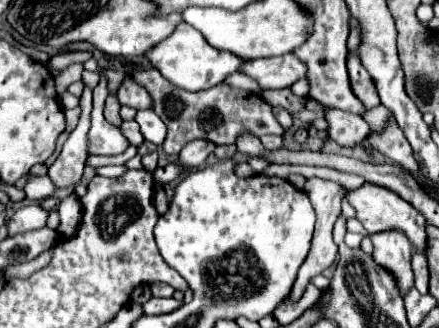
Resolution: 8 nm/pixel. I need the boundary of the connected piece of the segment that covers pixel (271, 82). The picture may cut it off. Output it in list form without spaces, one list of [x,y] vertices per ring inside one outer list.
[[[294,53],[284,57],[254,59],[242,65],[240,71],[256,79],[262,89],[282,89],[290,87],[298,79],[306,79],[306,65],[302,65]]]

